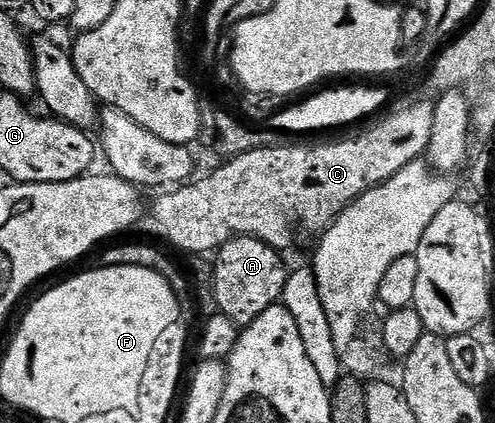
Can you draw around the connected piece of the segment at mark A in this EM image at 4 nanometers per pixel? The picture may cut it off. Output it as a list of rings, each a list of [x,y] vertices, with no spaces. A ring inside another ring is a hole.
[[[237,237],[230,238],[228,242],[219,247],[215,258],[215,302],[218,313],[221,313],[234,322],[236,327],[242,328],[253,324],[265,308],[276,305],[283,297],[283,289],[287,283],[289,266],[283,263],[284,255],[259,238]]]

